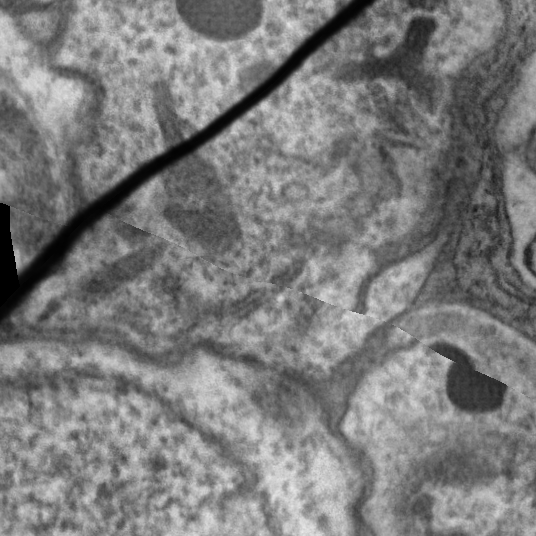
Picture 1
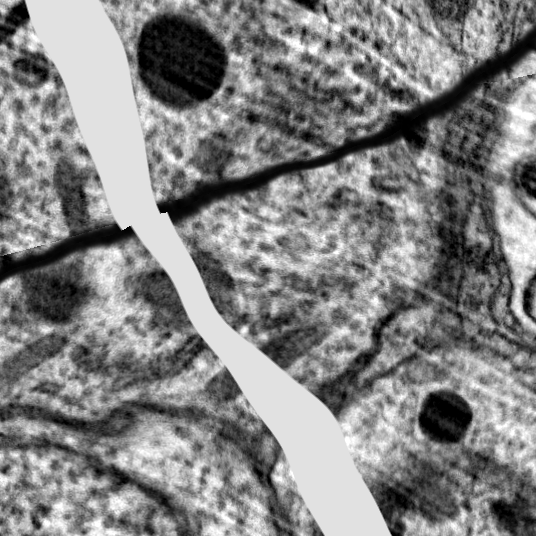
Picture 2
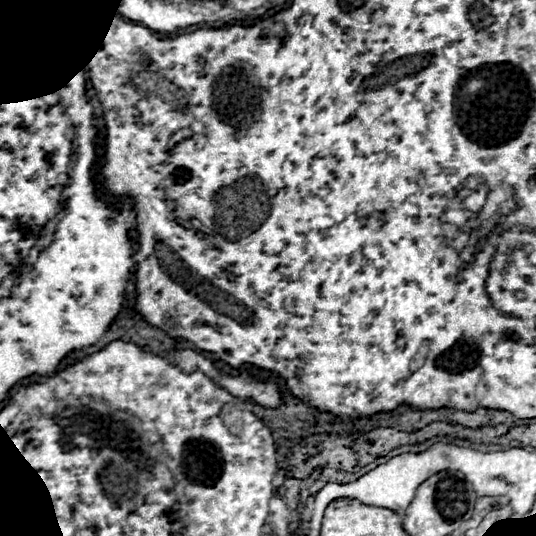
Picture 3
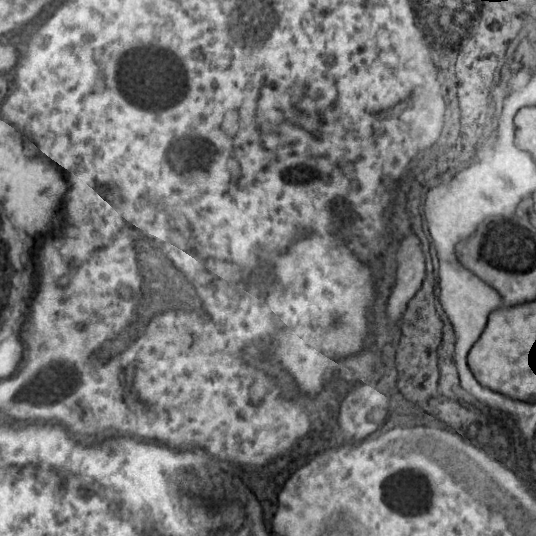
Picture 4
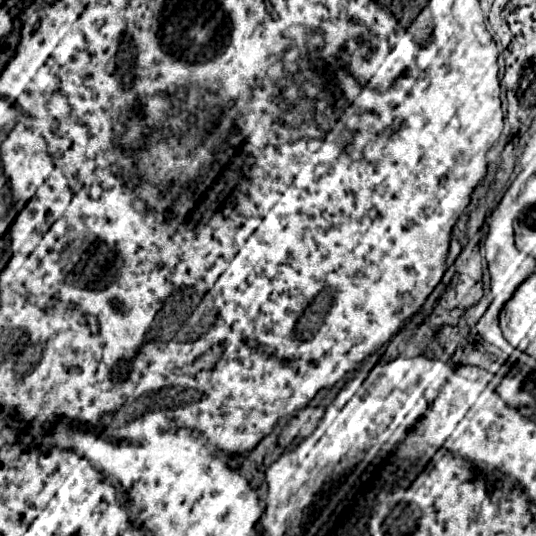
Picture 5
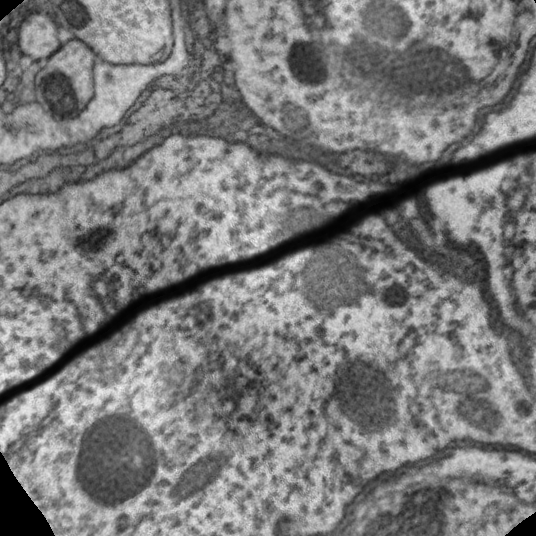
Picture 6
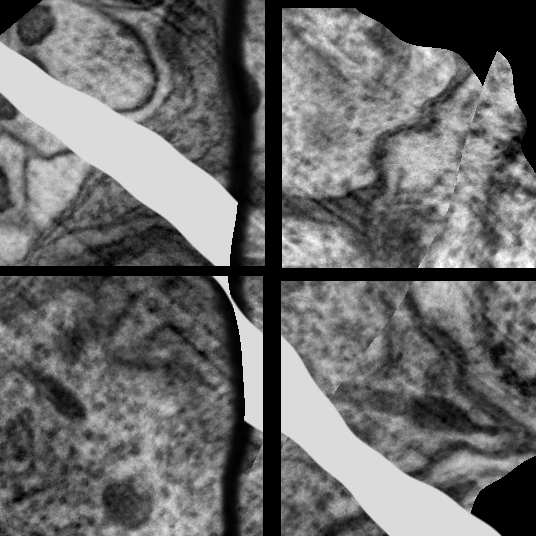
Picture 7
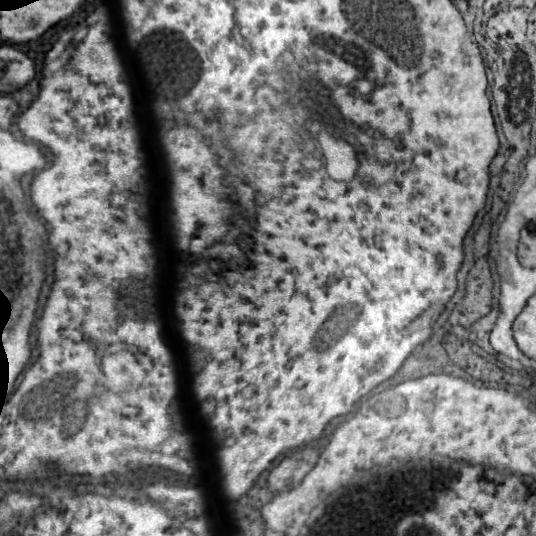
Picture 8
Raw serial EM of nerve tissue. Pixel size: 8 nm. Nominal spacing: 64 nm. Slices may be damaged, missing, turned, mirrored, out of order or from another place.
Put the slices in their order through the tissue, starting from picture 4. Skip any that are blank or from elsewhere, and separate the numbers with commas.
4, 7, 1, 2, 3, 6, 5, 8

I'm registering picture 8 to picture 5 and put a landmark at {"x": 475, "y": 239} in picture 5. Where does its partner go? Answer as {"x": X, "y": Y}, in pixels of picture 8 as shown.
{"x": 478, "y": 255}

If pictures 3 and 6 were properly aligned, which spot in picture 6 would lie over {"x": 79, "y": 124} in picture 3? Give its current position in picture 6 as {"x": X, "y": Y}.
{"x": 508, "y": 320}

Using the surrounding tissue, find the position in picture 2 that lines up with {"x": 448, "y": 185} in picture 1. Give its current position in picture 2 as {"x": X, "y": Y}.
{"x": 441, "y": 225}

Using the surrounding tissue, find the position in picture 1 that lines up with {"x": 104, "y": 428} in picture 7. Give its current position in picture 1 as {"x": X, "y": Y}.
{"x": 309, "y": 86}

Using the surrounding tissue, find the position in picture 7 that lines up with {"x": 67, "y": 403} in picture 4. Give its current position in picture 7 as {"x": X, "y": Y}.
{"x": 439, "y": 393}

